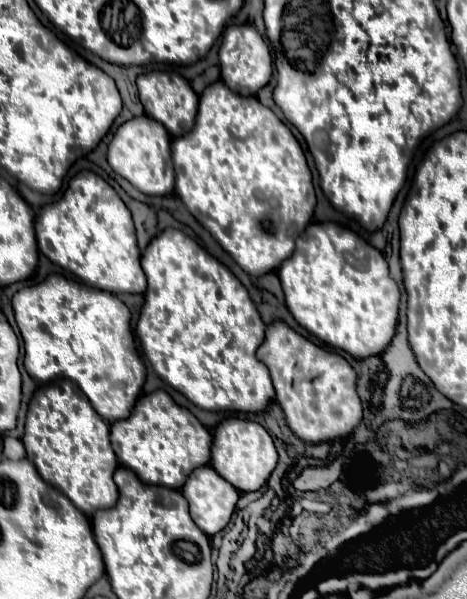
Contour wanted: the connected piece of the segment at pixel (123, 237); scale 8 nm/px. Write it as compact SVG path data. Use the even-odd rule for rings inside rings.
M95 173L75 177L55 205L45 205L35 223L43 255L69 269L85 285L109 293L145 293L147 279L139 265L139 247L129 209L113 187Z

